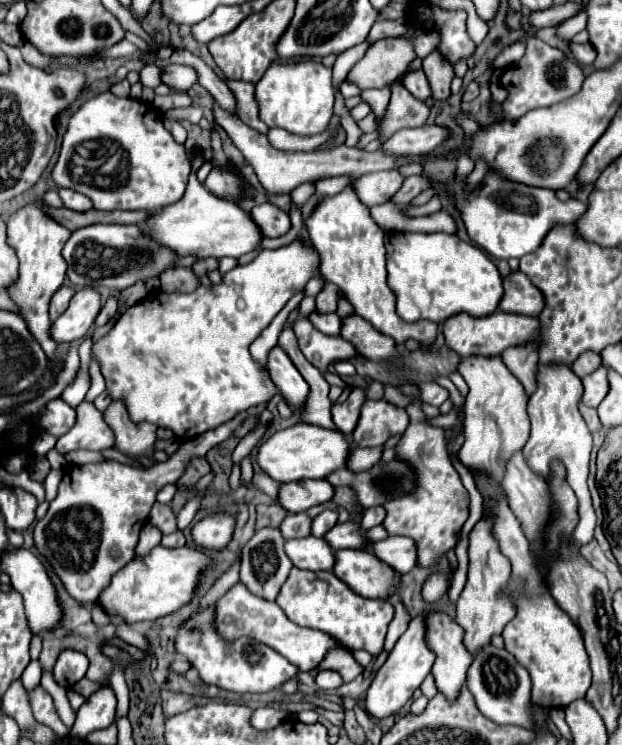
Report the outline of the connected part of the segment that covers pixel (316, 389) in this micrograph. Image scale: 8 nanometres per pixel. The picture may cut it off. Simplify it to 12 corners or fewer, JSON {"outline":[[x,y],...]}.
{"outline":[[290,327],[278,345],[310,385],[302,421],[336,429],[330,385],[298,349]]}

